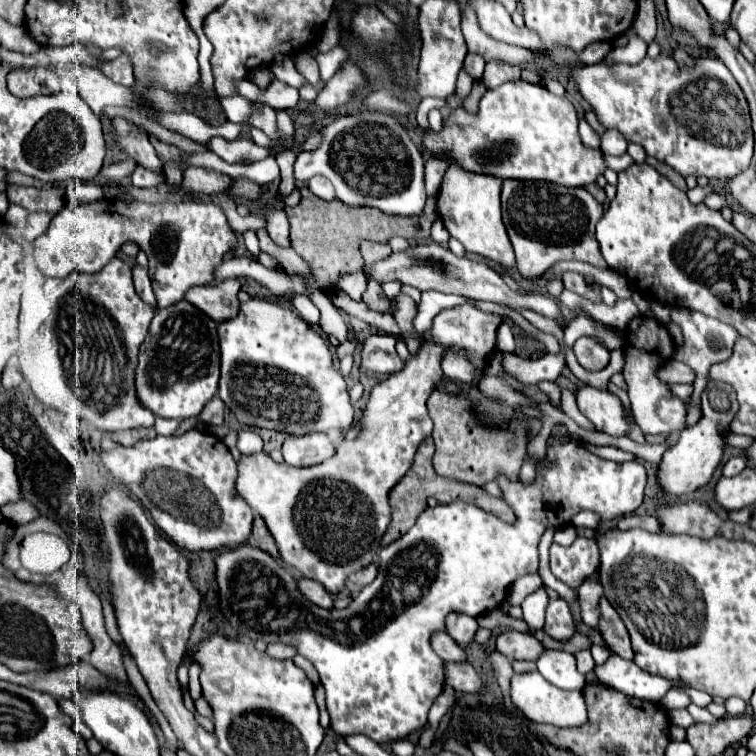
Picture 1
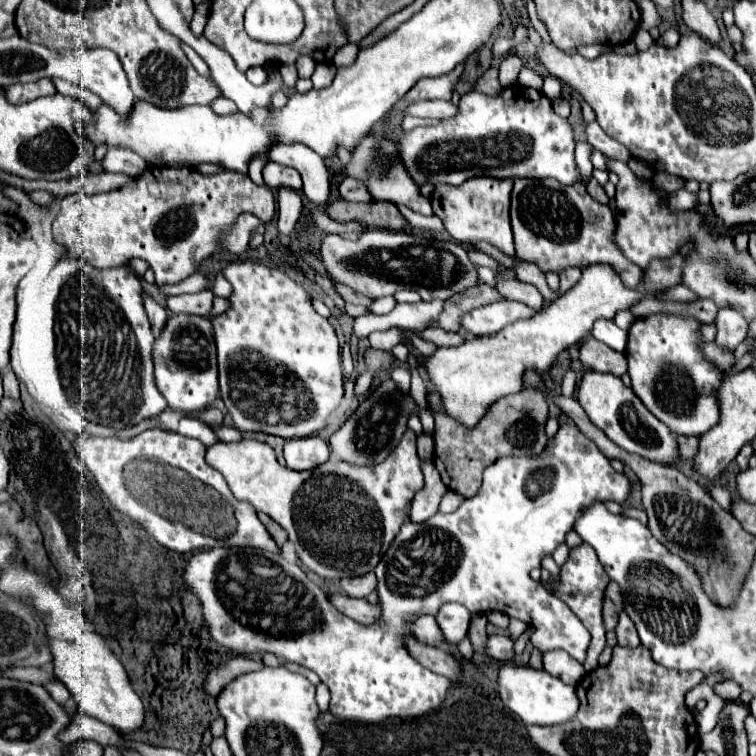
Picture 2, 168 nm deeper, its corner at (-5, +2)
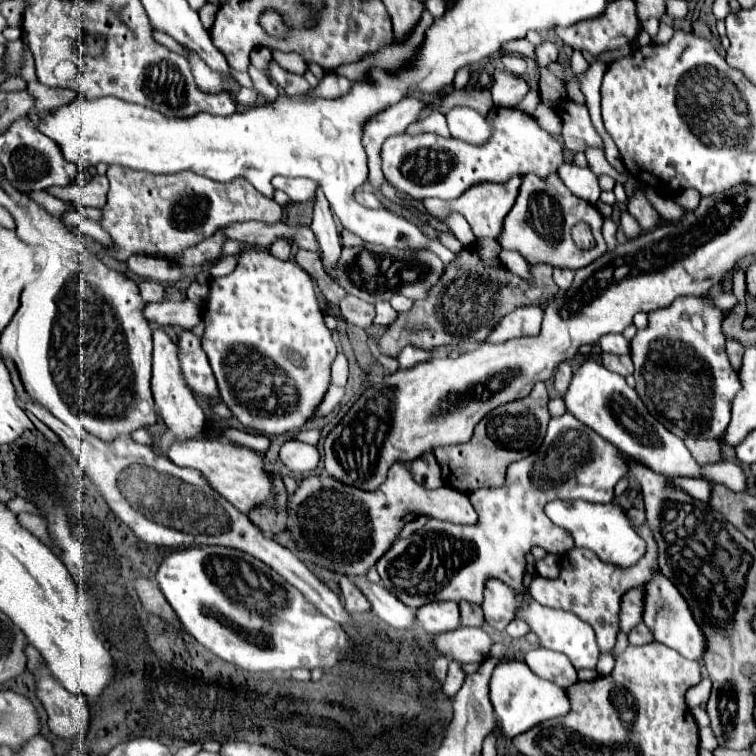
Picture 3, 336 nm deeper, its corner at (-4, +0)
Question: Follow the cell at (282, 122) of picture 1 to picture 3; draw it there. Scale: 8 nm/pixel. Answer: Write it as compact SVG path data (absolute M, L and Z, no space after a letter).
M249 64L249 76L252 79L257 91L265 96L269 101L274 101L278 96L277 88L268 80L267 74L263 70L257 70L253 64Z

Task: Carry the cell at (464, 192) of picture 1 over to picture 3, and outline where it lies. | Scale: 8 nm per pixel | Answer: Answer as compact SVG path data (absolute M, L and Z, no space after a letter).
M521 176L511 178L509 182L503 184L495 184L495 182L481 182L471 186L469 190L465 190L465 194L461 194L455 200L439 200L439 198L427 198L423 200L425 208L439 218L449 216L451 212L459 212L465 216L465 220L469 222L475 238L499 238L501 228L503 228L503 218L507 216L507 212L511 210L511 206L515 204L515 198L519 194L519 186L521 186Z

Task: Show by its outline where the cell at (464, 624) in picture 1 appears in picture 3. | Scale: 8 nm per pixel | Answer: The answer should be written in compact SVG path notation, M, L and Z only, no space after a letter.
M429 602L415 610L419 626L429 634L441 634L459 628L459 606L457 602Z

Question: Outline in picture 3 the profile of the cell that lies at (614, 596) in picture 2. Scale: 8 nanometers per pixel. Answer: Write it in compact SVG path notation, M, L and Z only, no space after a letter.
M633 588L623 596L621 606L621 632L629 632L641 622L643 616L643 588Z

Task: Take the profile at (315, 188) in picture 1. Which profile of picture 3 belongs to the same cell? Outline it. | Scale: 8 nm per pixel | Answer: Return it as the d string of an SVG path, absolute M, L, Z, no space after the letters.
M357 190L355 192L355 198L357 198L357 202L359 204L363 204L365 208L381 208L383 204L381 204L381 200L377 198L377 194L373 194L371 190Z

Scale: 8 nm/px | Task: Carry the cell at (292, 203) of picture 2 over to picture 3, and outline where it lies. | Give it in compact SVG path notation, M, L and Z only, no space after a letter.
M277 240L271 244L269 252L279 260L289 260L291 258L291 244L287 240Z

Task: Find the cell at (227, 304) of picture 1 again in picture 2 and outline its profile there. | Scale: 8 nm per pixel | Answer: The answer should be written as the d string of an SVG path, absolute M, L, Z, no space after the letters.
M202 290L196 294L180 294L180 296L168 296L166 306L170 312L178 314L198 314L198 316L210 316L212 312L212 302L214 302L214 292L212 290Z

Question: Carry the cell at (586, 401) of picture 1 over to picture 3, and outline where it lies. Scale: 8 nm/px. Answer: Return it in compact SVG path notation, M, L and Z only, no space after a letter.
M587 360L579 366L579 370L573 374L569 388L563 396L567 410L579 418L583 424L587 424L591 430L607 438L611 444L615 444L619 450L623 450L629 456L641 458L653 472L659 472L663 476L691 476L691 478L709 478L717 484L725 484L733 492L745 492L747 488L747 474L741 464L737 462L719 462L699 468L697 462L691 458L689 450L685 448L683 440L665 430L663 424L659 424L645 408L641 398L633 388L627 386L625 378L607 370L603 364L595 360Z

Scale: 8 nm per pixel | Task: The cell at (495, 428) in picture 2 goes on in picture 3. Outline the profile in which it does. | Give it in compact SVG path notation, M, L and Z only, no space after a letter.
M537 382L527 398L507 402L505 406L491 410L491 414L487 414L487 418L483 418L483 422L475 426L475 434L471 436L469 442L435 448L433 454L441 466L443 482L463 494L471 494L473 490L483 486L487 488L503 486L507 466L539 450L547 432L547 422L551 418L547 412L547 402L549 398L545 384Z

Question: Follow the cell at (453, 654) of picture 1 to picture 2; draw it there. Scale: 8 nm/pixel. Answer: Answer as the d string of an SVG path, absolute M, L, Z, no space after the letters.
M420 616L412 626L410 630L414 632L416 640L420 640L422 644L432 644L432 646L440 646L444 644L444 634L440 632L440 626L436 624L436 618L434 616Z

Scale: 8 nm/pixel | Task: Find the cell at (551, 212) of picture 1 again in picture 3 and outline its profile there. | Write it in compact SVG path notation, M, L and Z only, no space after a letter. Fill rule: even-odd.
M527 174L523 176L523 184L521 184L515 206L505 216L503 230L497 242L503 250L519 252L527 262L533 262L533 264L545 262L555 268L579 270L583 266L589 266L595 258L607 252L605 240L601 236L601 226L603 226L603 216L599 214L599 210L593 204L571 194L567 186L557 178L557 174L549 174L545 180L541 180L535 174ZM577 222L585 222L591 226L595 242L597 242L595 248L581 250L575 246L575 242L571 240L571 226Z

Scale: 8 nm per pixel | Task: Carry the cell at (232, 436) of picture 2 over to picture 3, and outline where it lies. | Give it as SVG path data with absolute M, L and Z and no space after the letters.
M157 328L153 332L153 376L151 376L151 390L157 406L159 418L165 422L165 426L177 436L177 438L195 438L205 430L207 418L199 404L195 402L191 390L185 384L181 364L177 358L177 346L171 342L171 338Z

